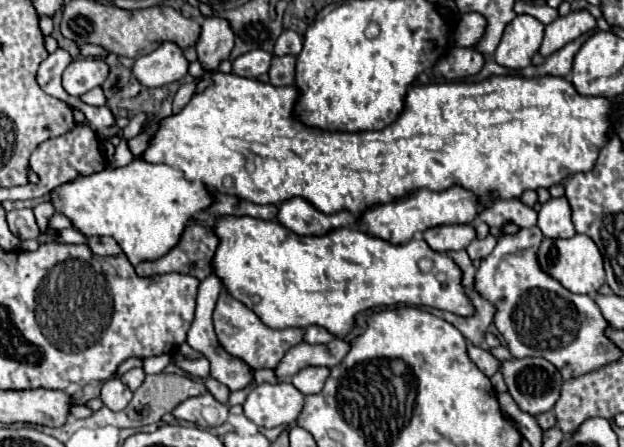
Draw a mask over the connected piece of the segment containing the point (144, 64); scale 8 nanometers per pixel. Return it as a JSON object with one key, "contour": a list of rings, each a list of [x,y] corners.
{"contour":[[[165,42],[151,54],[139,56],[133,64],[133,76],[147,88],[159,88],[181,80],[187,74],[189,62],[177,44]]]}

